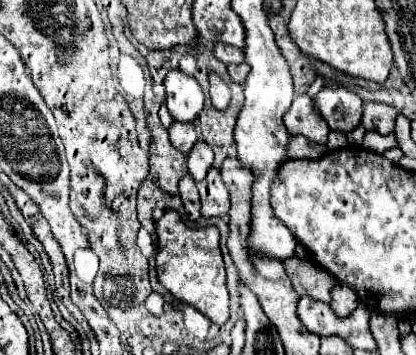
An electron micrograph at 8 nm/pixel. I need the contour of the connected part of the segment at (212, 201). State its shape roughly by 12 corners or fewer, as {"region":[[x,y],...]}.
{"region":[[216,168],[198,182],[204,218],[228,214],[230,196]]}

